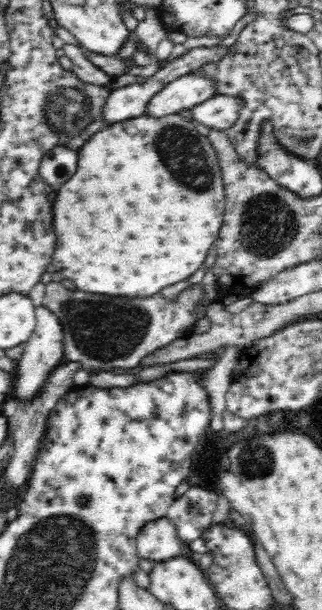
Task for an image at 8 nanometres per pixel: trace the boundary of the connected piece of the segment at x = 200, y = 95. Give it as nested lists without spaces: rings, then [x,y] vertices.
[[[190,72],[171,83],[159,93],[150,97],[144,107],[144,116],[161,118],[192,109],[198,103],[210,99],[215,94],[215,85],[203,75]]]

